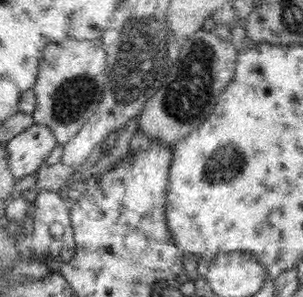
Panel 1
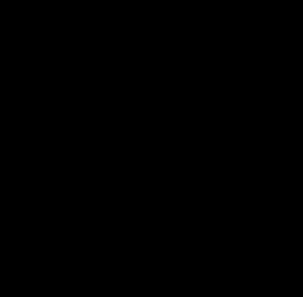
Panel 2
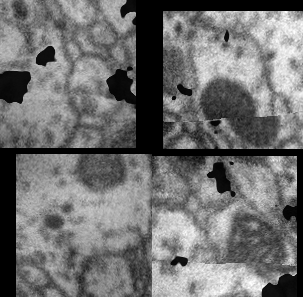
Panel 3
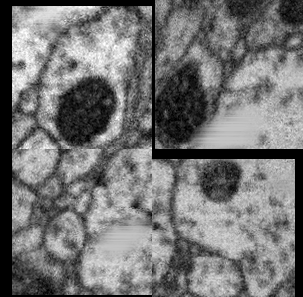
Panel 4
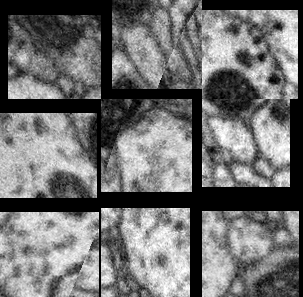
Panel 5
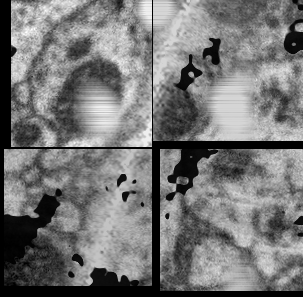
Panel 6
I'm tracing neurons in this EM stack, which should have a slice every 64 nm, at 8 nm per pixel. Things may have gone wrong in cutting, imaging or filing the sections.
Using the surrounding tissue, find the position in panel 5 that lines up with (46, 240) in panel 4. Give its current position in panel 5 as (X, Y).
(270, 244)

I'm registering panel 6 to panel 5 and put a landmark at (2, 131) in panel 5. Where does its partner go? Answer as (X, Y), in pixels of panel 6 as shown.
(287, 109)

